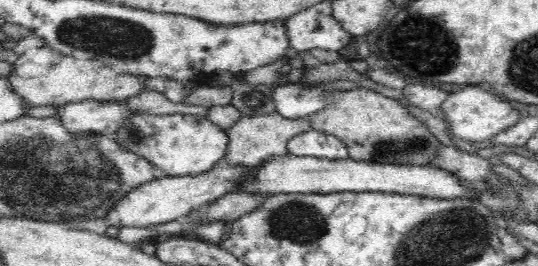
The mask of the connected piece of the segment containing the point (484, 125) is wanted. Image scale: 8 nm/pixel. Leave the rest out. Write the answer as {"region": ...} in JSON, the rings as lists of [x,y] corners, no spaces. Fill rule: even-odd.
{"region":[[[468,87],[458,93],[452,91],[436,113],[446,122],[450,137],[454,136],[468,143],[492,141],[494,137],[512,128],[520,120],[520,115],[518,115],[520,111],[516,111],[510,103],[480,87]]]}

